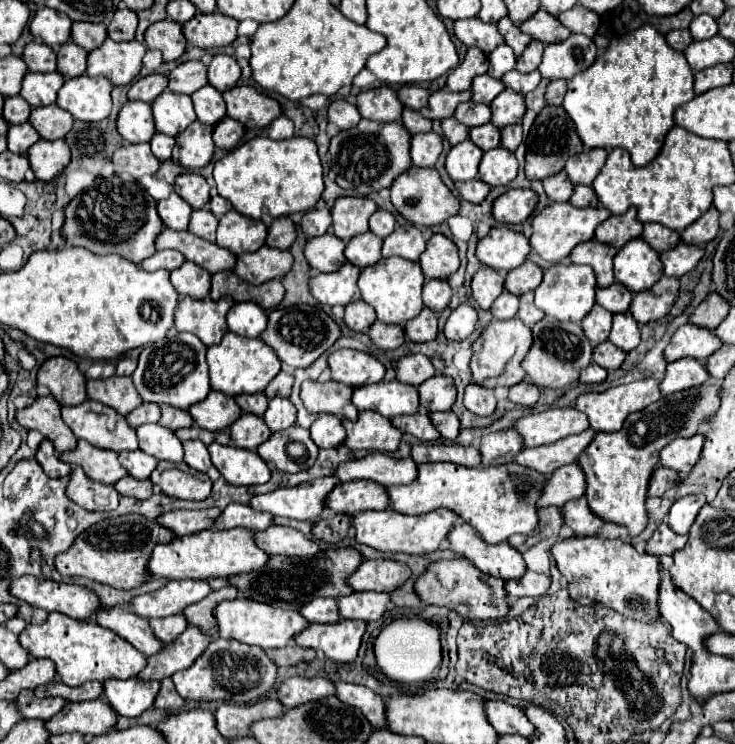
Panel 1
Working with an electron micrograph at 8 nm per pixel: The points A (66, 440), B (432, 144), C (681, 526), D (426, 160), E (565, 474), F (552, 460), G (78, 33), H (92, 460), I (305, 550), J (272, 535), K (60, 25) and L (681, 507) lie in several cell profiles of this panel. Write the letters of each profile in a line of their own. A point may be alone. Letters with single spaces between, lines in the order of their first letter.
A
B D
C L
E
F
G
H
I J
K

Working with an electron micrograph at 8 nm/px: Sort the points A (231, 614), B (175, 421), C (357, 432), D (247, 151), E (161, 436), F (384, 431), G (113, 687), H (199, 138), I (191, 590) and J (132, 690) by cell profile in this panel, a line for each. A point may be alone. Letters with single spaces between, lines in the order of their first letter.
A
B
C F
D
E
G J
H
I

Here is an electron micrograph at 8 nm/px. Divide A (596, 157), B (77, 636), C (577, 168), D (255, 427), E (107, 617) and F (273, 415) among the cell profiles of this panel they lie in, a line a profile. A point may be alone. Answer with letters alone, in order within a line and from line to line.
A C
B
D
E
F

